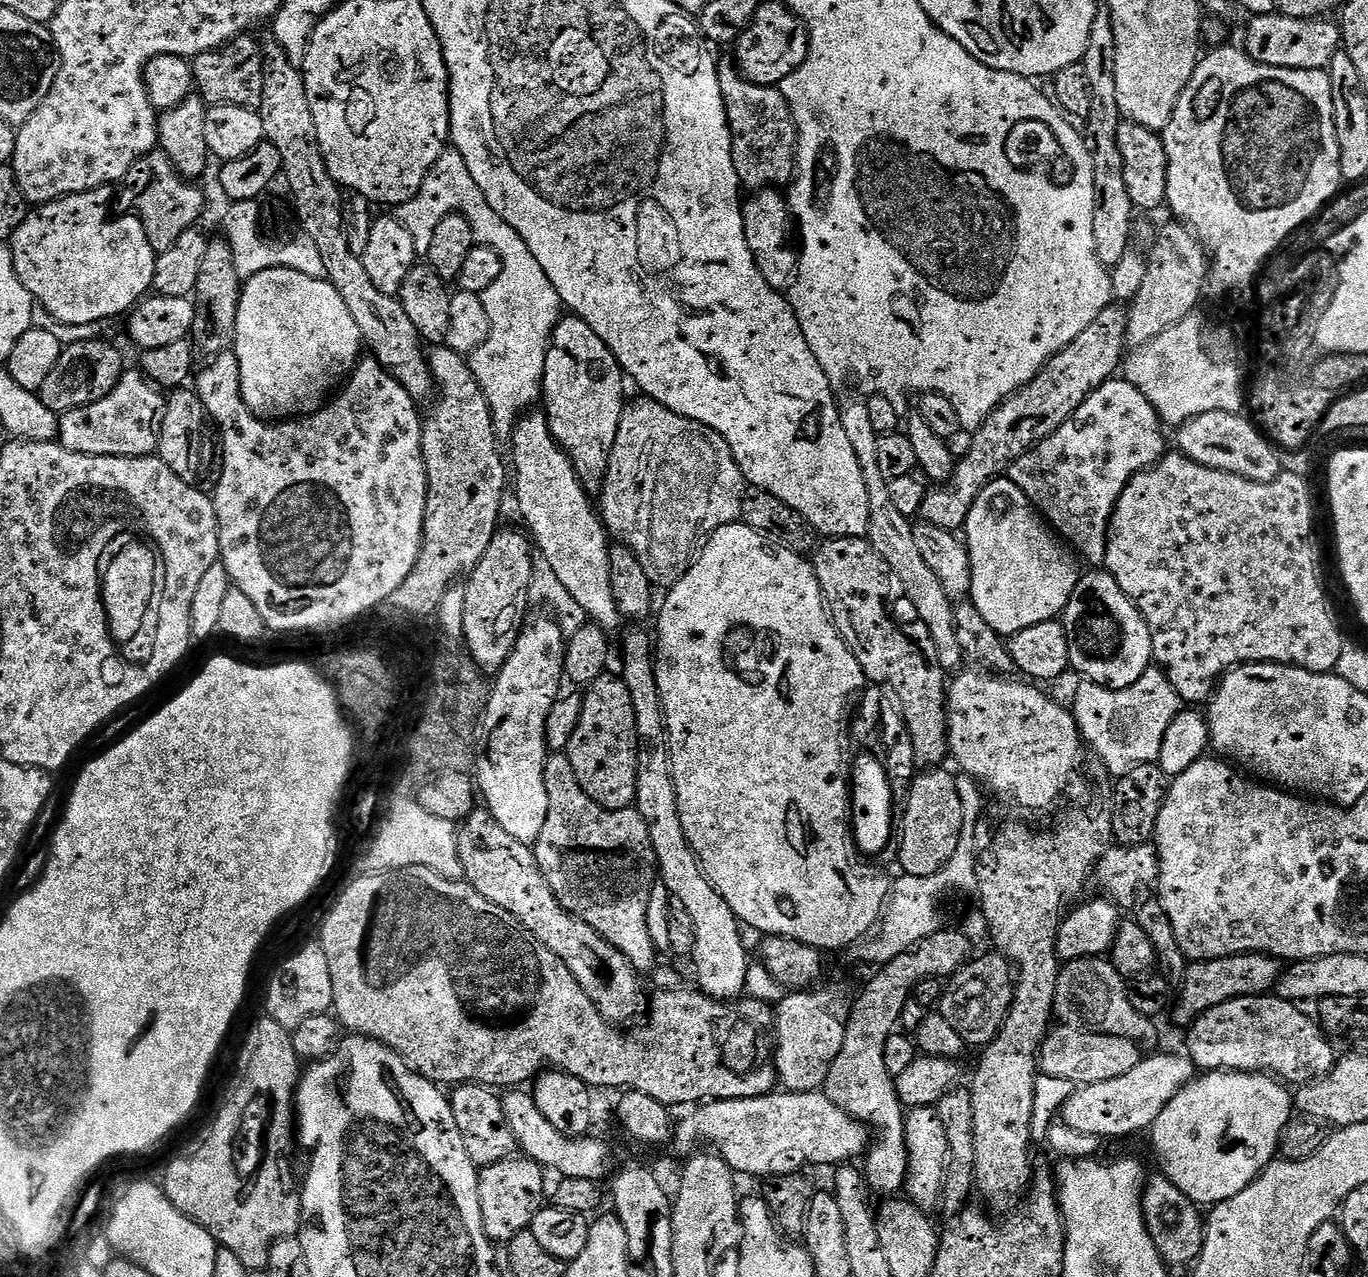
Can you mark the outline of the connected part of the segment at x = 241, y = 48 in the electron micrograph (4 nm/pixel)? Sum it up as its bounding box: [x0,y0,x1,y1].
[191,34,264,109]

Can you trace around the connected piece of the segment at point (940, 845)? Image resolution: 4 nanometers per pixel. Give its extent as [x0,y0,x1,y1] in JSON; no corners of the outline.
[898,770,962,876]

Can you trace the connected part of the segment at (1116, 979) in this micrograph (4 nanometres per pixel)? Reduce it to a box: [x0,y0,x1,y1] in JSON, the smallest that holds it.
[1055,958,1156,1046]

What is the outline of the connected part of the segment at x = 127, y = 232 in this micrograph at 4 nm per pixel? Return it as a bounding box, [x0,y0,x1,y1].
[12,186,158,328]

